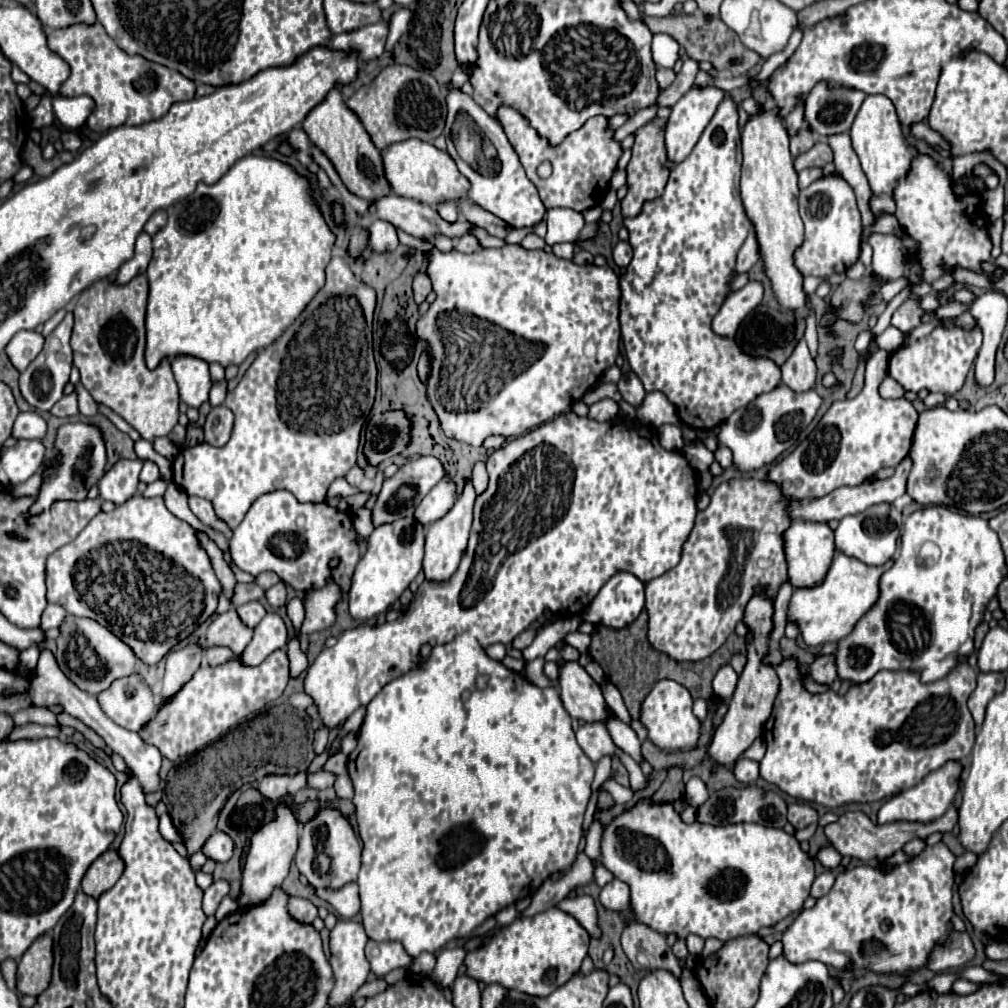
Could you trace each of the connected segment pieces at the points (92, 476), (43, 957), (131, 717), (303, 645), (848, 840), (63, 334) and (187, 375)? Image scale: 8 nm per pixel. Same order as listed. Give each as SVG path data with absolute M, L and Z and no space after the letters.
M66 423L58 431L56 449L60 451L58 453L60 463L54 469L42 467L44 469L44 483L42 483L42 491L38 495L38 503L30 509L32 515L46 509L50 503L54 503L58 499L86 499L88 487L96 485L98 479L104 475L106 451L104 451L102 435L96 427L86 425L86 423Z
M40 935L18 963L18 991L38 997L46 991L52 973L52 939Z
M138 673L116 679L96 699L112 721L130 731L138 731L156 709L154 695Z
M328 583L324 589L318 591L308 591L306 599L304 599L304 607L306 607L306 619L302 625L302 637L300 637L300 649L308 651L308 635L318 631L318 629L326 629L332 625L334 621L334 605L336 601L342 597L342 593L338 591L338 585Z
M952 805L942 817L930 821L930 823L910 823L910 821L896 821L896 823L886 823L886 825L876 825L872 823L862 811L848 811L844 815L838 817L838 821L828 823L824 827L824 835L830 841L830 845L840 853L840 855L848 855L848 857L856 857L862 861L870 861L870 859L884 859L890 857L892 853L900 851L908 841L912 839L926 839L932 833L948 833L954 829L958 821L958 811Z
M66 313L64 321L46 337L44 349L40 351L40 355L30 363L30 367L26 371L20 373L20 391L22 397L36 407L38 411L50 411L52 405L56 401L60 401L60 397L64 395L64 385L68 383L70 377L70 367L72 367L72 349L70 349L70 333L72 333L72 325L74 325L74 313Z
M174 355L170 359L170 365L180 389L180 399L186 405L200 407L204 401L208 401L212 381L206 361L192 355Z

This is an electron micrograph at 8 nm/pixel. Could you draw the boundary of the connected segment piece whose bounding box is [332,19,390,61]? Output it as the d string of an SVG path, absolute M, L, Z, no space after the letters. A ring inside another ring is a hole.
M382 19L382 21L378 21L370 27L362 27L362 29L352 31L352 33L334 35L332 37L332 47L342 49L342 51L354 51L356 49L360 53L362 61L376 59L384 53L388 27L390 27L390 21Z

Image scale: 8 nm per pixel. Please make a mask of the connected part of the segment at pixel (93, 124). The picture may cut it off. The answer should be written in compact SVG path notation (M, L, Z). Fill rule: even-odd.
M76 23L74 27L52 29L48 31L48 47L70 67L68 79L60 85L60 95L92 97L94 109L86 123L96 133L108 133L126 123L138 125L150 119L160 119L162 115L166 115L172 103L194 99L196 83L192 79L184 77L178 71L174 77L172 69L148 61L142 55L128 55L116 45L112 37L108 37L100 23Z

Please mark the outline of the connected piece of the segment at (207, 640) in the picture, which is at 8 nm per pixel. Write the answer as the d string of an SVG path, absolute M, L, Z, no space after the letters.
M230 609L226 613L216 615L216 619L210 623L208 633L204 637L204 647L226 645L234 653L242 653L246 649L246 645L250 643L252 633L254 633L254 629L244 625L242 619L238 617L238 613L234 609Z

